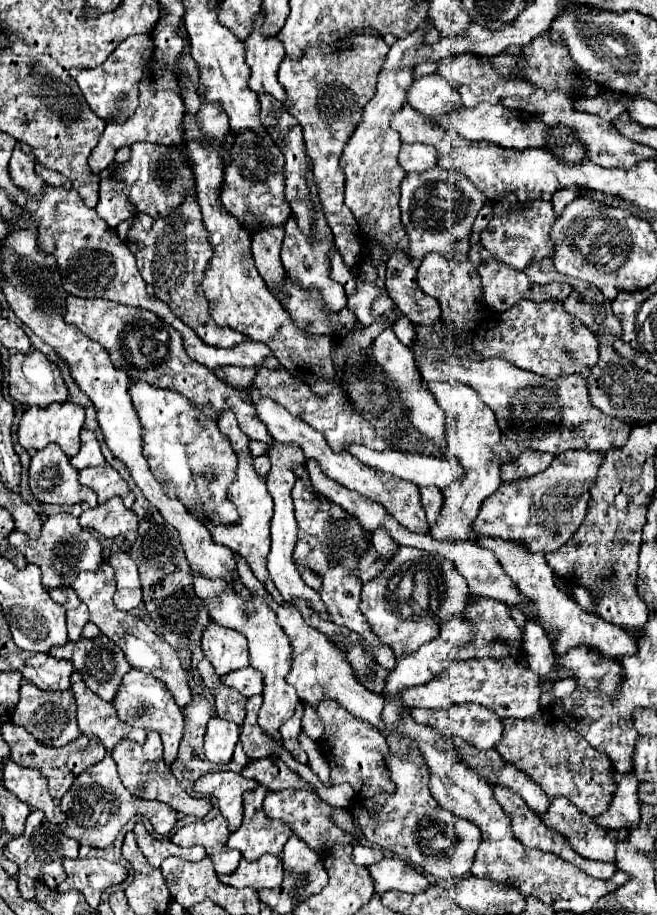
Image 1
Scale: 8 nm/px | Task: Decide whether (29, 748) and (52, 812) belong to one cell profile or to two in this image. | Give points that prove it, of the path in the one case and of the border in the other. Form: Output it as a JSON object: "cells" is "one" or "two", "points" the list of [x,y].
{"cells":"two","points":[[10,759],[19,766],[39,769],[42,772],[42,775],[47,779],[47,788],[49,794],[58,801]]}

